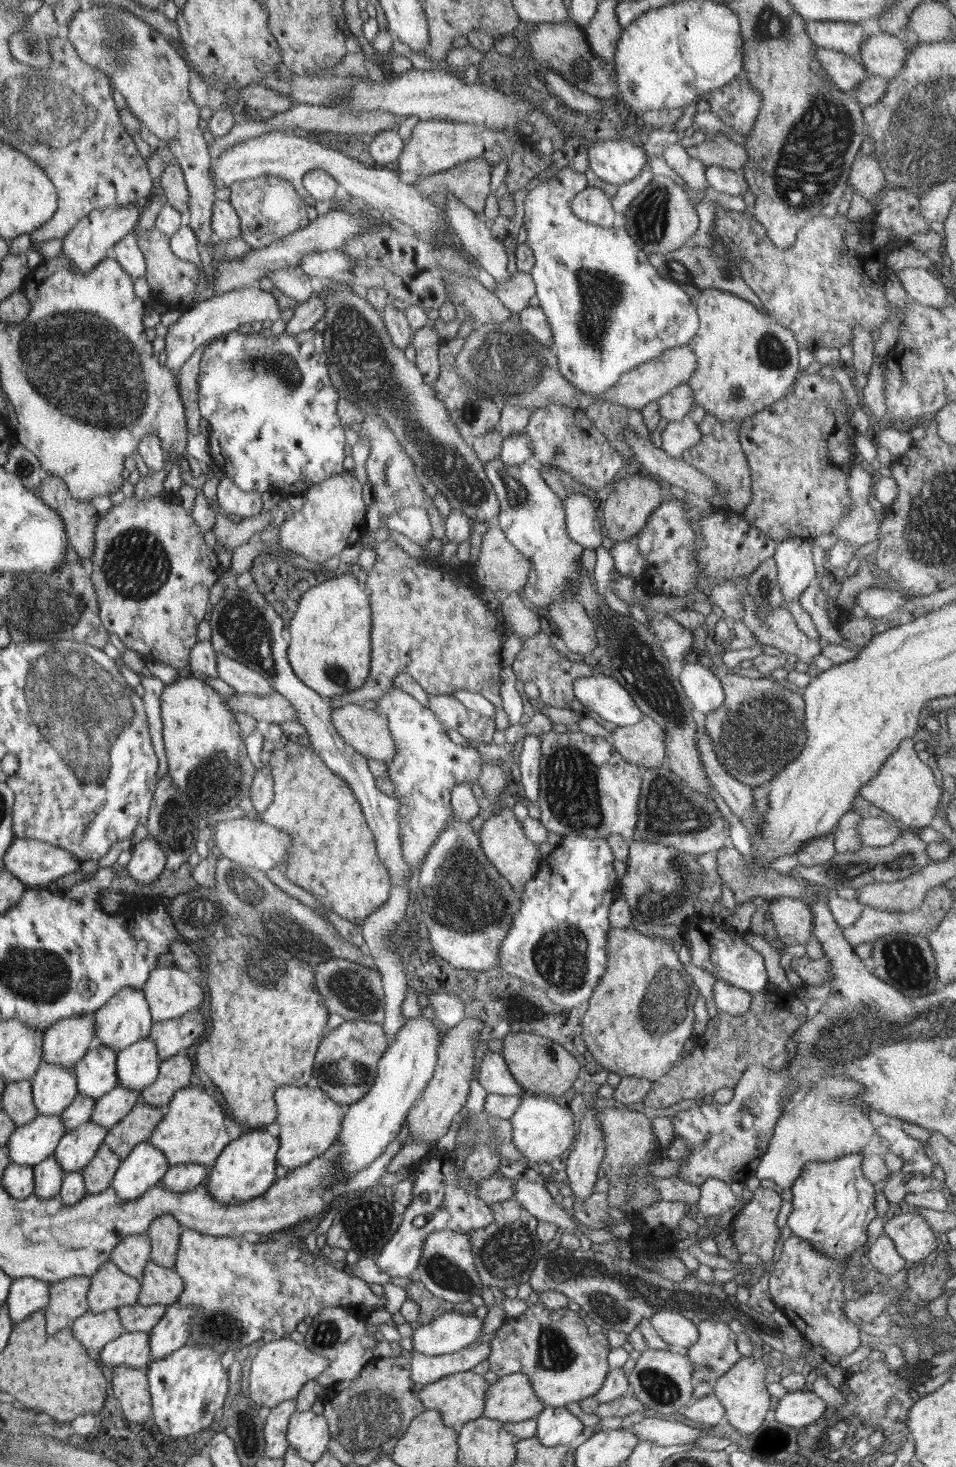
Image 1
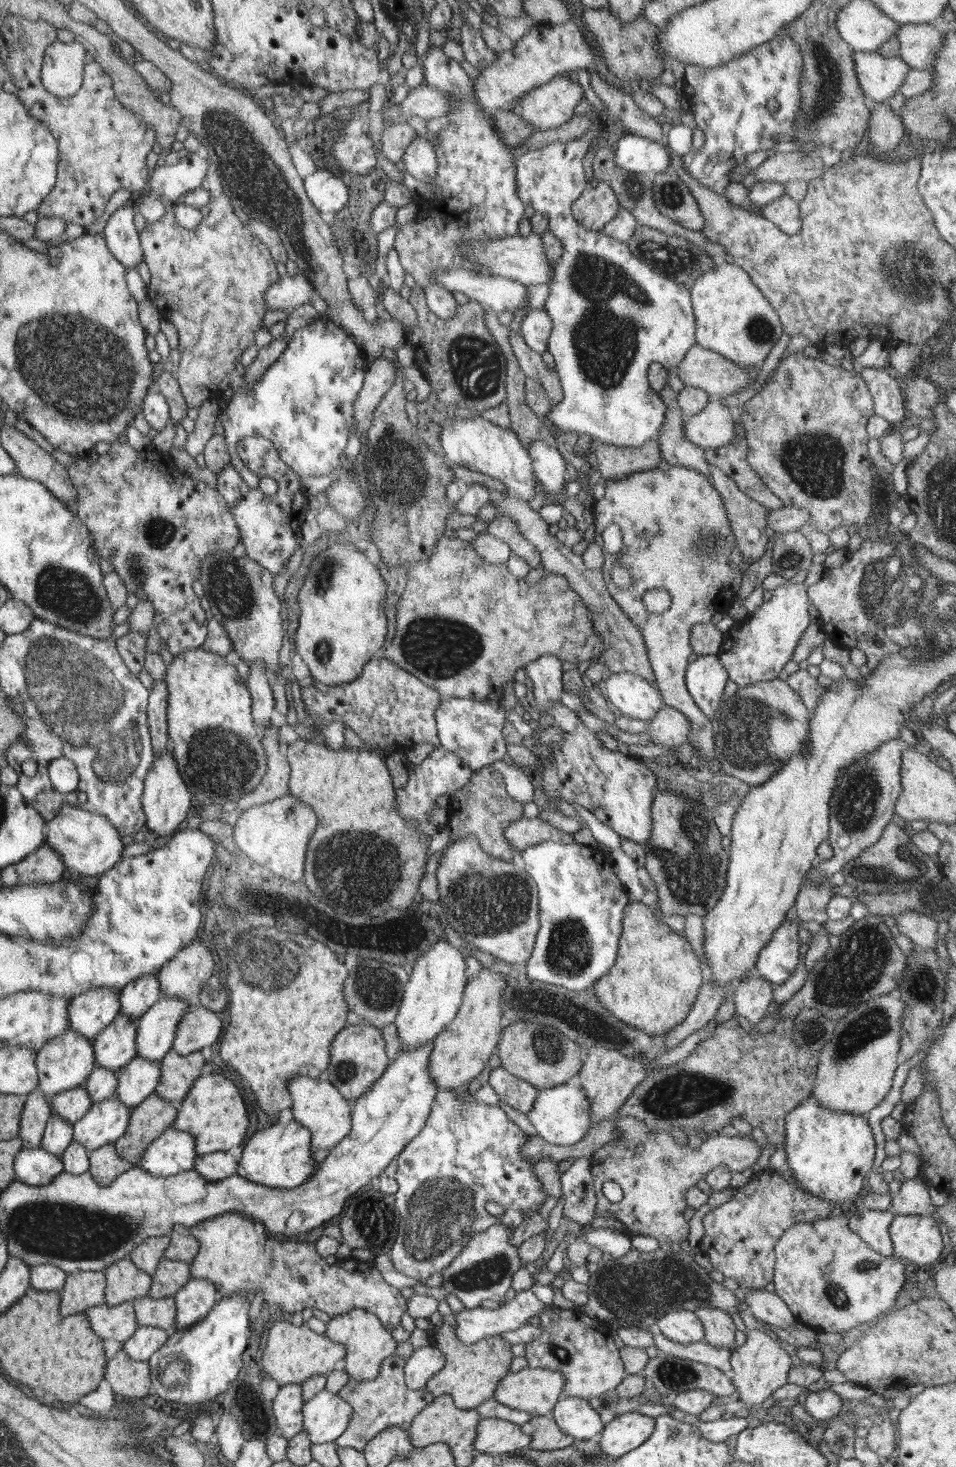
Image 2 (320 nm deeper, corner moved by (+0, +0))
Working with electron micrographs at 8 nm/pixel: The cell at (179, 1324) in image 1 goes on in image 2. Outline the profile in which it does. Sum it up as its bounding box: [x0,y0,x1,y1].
[174,1280,216,1330]

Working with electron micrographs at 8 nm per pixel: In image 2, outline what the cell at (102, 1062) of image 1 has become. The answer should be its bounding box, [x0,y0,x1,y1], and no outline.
[93,1014,137,1072]

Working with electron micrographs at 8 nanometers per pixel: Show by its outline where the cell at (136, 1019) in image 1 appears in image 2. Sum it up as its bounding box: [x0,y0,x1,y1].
[119,975,162,1020]

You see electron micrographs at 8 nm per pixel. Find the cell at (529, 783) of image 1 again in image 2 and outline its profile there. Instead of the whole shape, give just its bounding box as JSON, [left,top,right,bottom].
[525,655,563,712]

